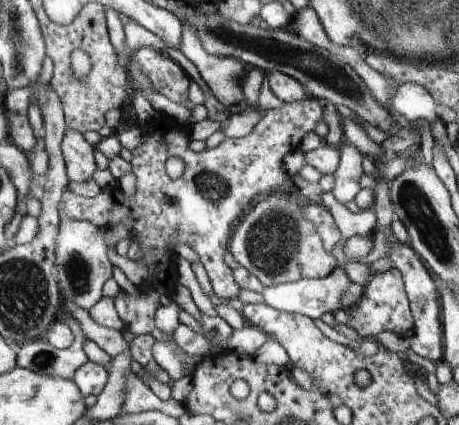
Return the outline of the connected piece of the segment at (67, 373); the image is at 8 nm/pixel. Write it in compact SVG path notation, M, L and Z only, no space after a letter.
M83 330L77 332L77 342L74 342L74 345L68 349L57 348L46 340L45 337L25 342L23 345L16 348L18 366L52 377L73 379L76 372L81 367L91 363L90 358L87 356L86 349L84 348L85 342L86 338Z

